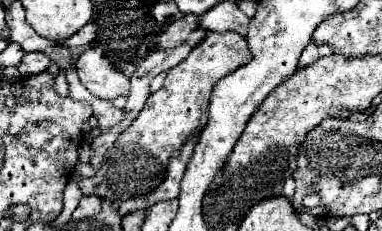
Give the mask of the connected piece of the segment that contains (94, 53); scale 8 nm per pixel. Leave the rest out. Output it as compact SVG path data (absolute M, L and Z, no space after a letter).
M99 47L87 49L77 61L77 73L87 91L99 99L113 101L115 97L127 97L131 81L127 75L117 71Z

